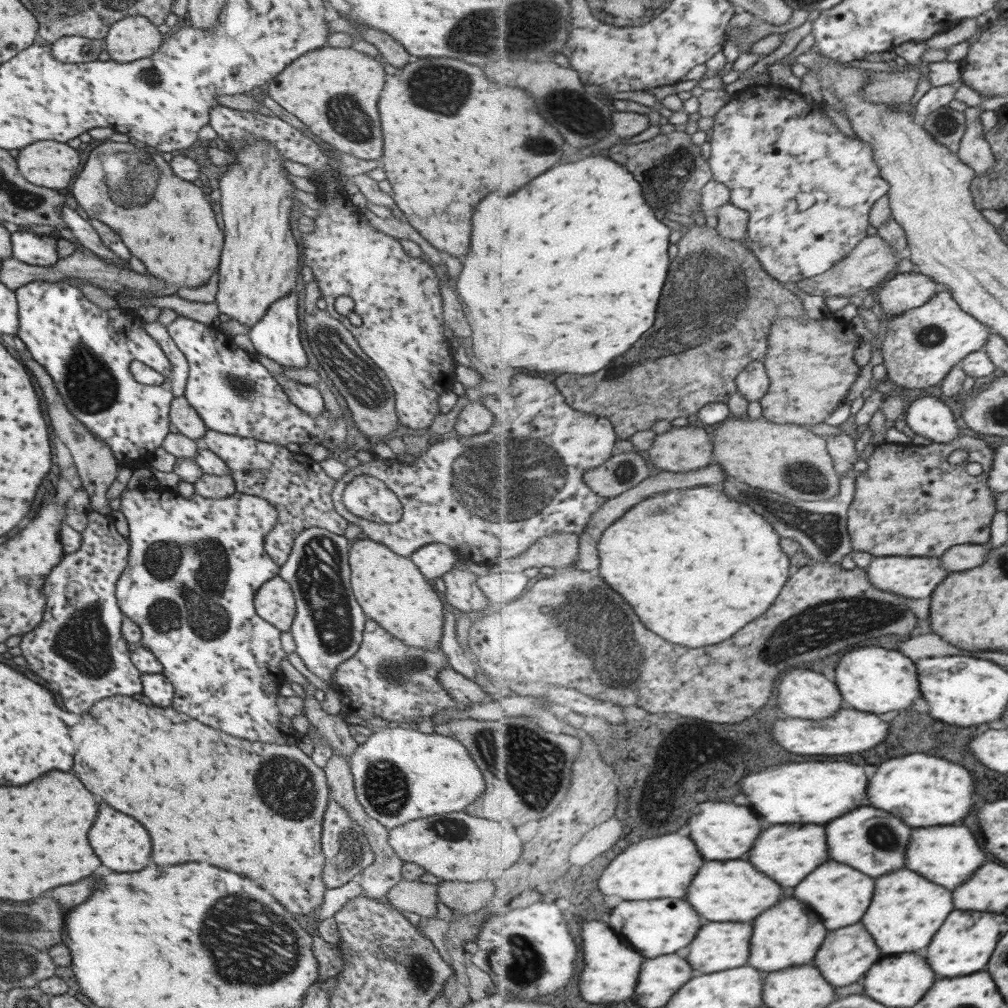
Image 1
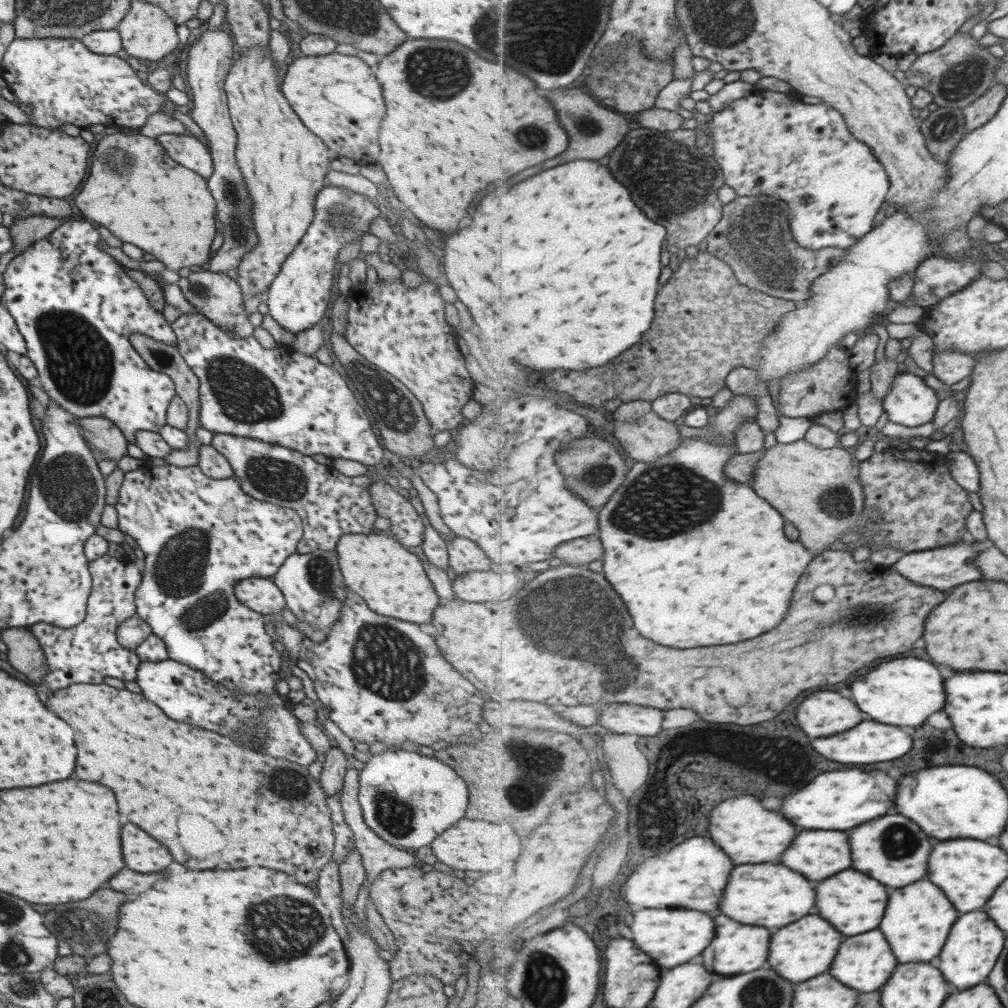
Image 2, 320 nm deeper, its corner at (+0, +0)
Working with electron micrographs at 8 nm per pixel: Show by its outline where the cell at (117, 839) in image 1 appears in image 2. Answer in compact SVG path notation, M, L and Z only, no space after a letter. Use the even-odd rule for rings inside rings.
M133 824L121 828L121 852L125 868L147 874L159 872L171 864L171 856L157 840L151 840Z

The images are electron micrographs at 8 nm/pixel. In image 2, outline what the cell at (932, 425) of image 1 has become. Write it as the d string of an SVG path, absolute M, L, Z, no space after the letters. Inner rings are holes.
M907 371L898 373L889 392L883 401L891 422L915 428L935 420L941 400L923 377Z

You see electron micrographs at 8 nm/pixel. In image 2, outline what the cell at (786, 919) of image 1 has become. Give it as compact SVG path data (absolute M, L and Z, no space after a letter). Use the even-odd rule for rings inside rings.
M811 914L805 916L801 922L795 922L777 934L773 934L773 946L769 954L769 964L787 980L791 982L805 982L809 978L815 978L823 972L827 972L843 944L843 934L835 930L825 918Z

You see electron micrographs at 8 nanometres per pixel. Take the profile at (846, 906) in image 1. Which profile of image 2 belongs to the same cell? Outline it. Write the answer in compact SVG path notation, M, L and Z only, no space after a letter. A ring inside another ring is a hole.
M845 870L841 874L835 874L829 880L823 880L817 886L819 914L847 936L865 934L865 932L879 928L879 924L883 922L883 916L885 916L887 902L889 902L887 888L881 882L877 882L875 878L861 874L857 870Z

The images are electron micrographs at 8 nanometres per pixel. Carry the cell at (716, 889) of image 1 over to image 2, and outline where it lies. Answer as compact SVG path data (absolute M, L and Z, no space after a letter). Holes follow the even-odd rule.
M747 864L733 870L725 898L721 900L721 912L733 920L765 926L765 928L785 928L805 916L817 906L815 886L799 872L783 864Z

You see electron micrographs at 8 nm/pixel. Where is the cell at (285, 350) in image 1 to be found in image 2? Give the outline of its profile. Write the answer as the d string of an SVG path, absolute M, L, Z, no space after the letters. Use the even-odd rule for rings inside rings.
M326 184L321 187L314 196L313 218L307 225L303 236L281 263L280 269L265 290L265 304L268 314L279 324L294 335L302 330L307 330L321 320L329 300L331 300L331 288L333 288L333 270L335 270L335 258L341 248L352 240L360 240L364 232L368 232L369 223L379 216L380 205L369 197L355 193L343 187Z

